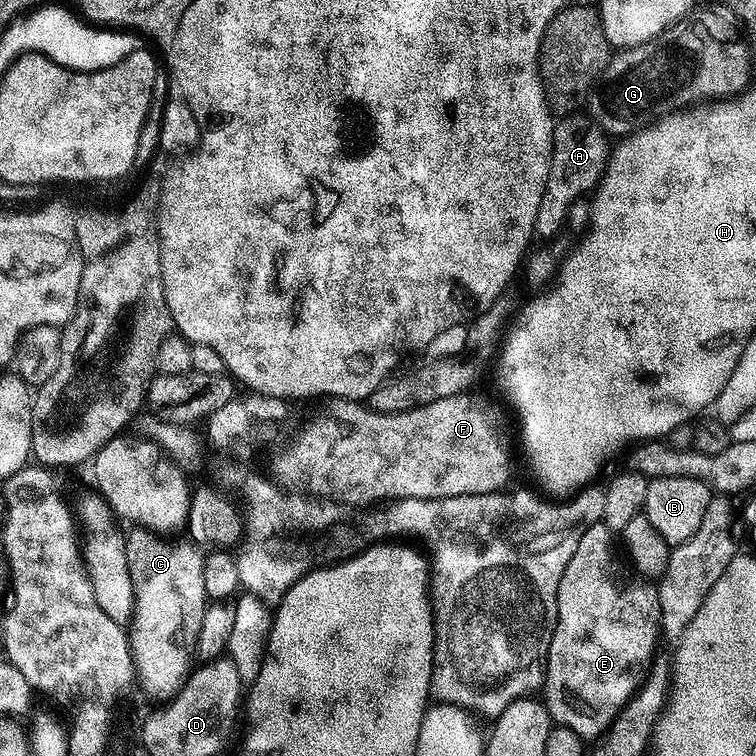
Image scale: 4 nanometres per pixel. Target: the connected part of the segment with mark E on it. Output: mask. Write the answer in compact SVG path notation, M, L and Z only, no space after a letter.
M603 522L590 526L586 530L586 534L582 534L582 538L578 538L578 550L574 550L570 562L566 562L566 570L562 570L562 582L558 582L558 614L556 615L554 634L550 638L548 670L544 673L542 699L544 705L548 707L553 725L574 730L574 734L578 734L586 742L595 741L603 736L616 720L620 709L628 703L629 698L636 693L636 689L641 687L642 677L649 667L647 664L651 662L652 654L656 650L656 639L659 641L662 636L660 630L660 594L657 585L651 579L633 571L623 559L620 561L616 557L615 550L612 549L612 540L614 540L614 533Z

